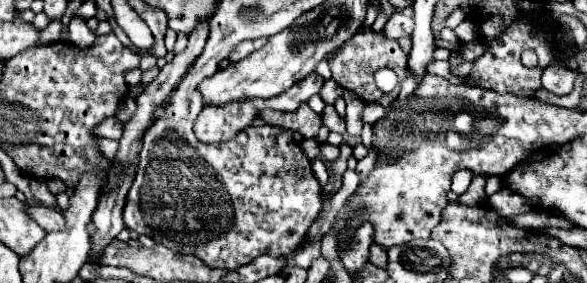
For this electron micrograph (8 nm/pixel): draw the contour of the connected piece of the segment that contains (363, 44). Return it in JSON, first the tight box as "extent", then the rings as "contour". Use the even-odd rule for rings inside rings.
{"extent":[329,27,407,107],"contour":[[[359,27],[359,31],[351,37],[351,41],[347,41],[347,43],[339,49],[339,53],[337,53],[333,59],[329,59],[329,67],[331,67],[331,71],[333,71],[333,79],[335,79],[343,89],[353,91],[353,93],[359,95],[365,103],[379,101],[379,103],[383,103],[385,107],[389,107],[389,105],[395,101],[395,97],[397,97],[401,85],[395,87],[393,93],[383,93],[383,91],[379,91],[379,89],[375,87],[373,73],[375,73],[377,69],[381,69],[381,67],[389,67],[389,69],[393,69],[393,71],[399,75],[399,79],[403,81],[403,79],[407,77],[407,55],[403,53],[403,49],[399,47],[399,43],[397,43],[395,39],[387,39],[383,33],[375,33],[371,27]]]}

